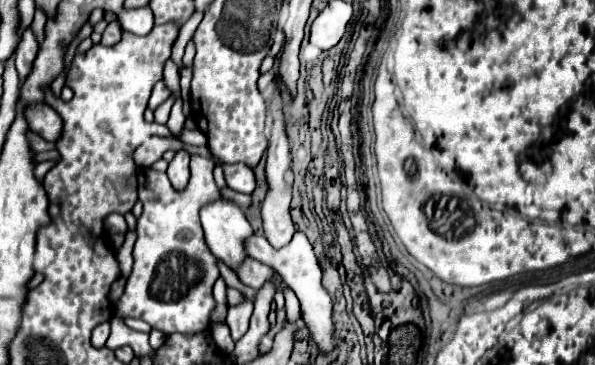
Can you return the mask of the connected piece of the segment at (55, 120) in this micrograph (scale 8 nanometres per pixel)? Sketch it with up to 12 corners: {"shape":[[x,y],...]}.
{"shape":[[32,105],[28,123],[46,141],[62,137],[64,123],[50,105]]}

